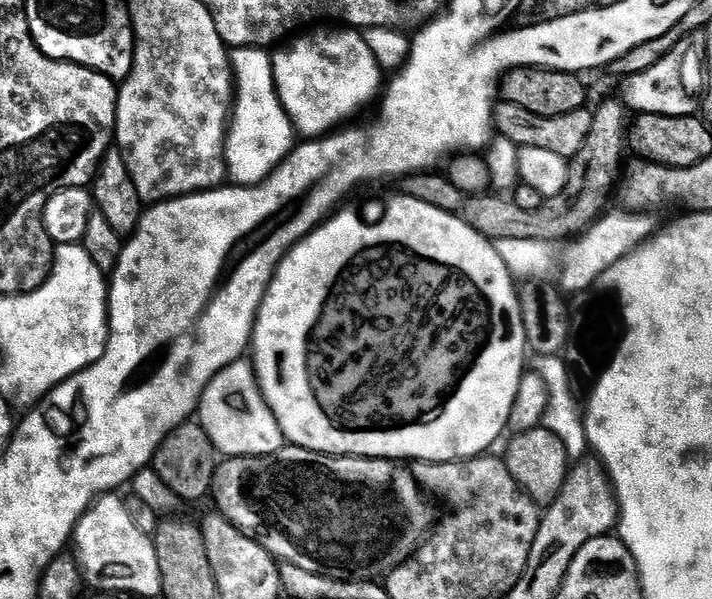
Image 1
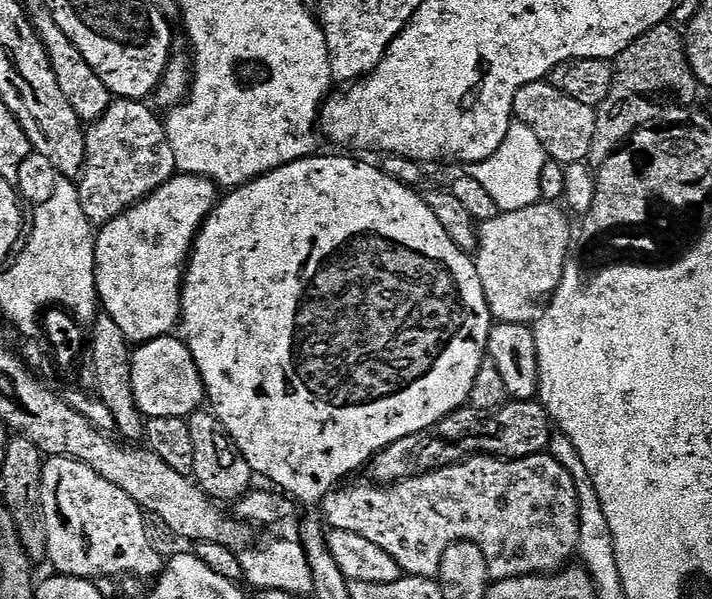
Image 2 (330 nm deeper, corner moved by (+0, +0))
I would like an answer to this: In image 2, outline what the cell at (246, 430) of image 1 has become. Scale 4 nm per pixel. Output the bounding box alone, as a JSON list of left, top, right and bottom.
[132,334,205,418]

